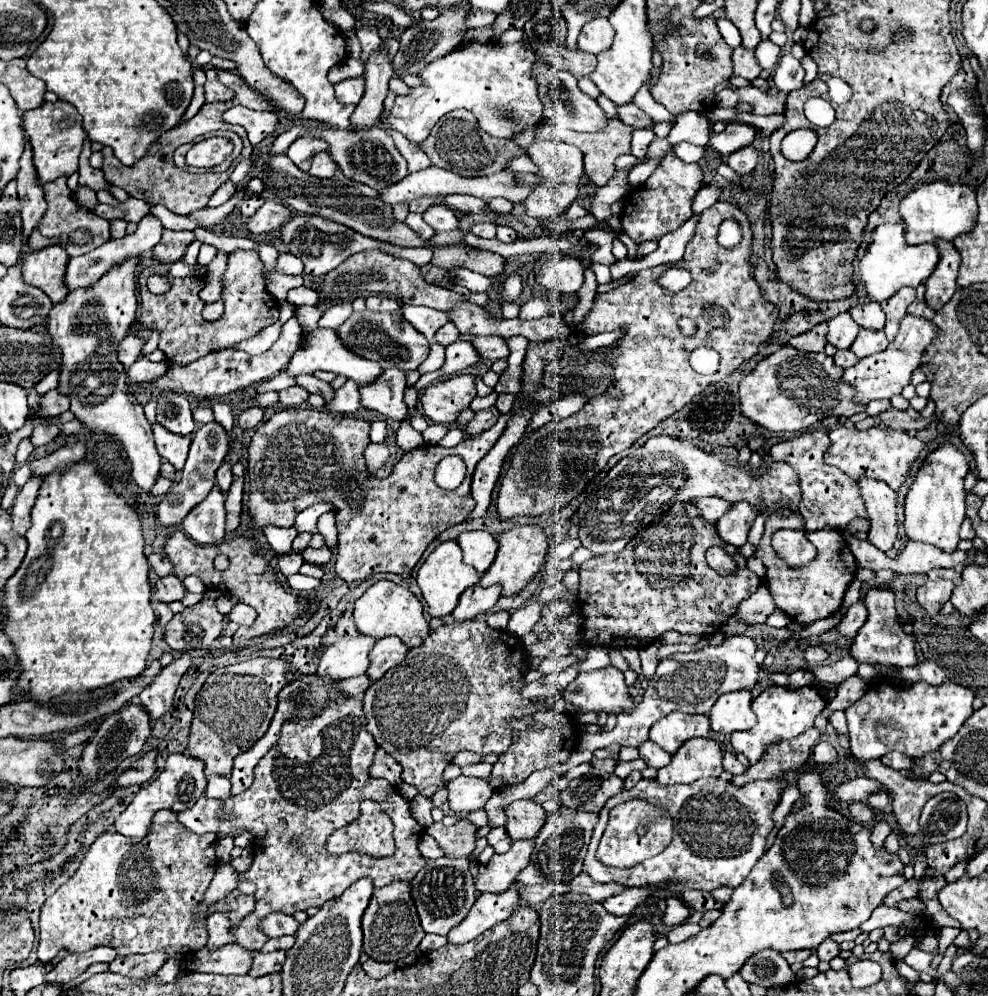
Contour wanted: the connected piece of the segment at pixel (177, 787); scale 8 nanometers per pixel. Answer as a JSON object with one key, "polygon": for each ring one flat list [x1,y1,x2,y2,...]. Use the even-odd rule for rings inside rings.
{"polygon":[[171,754,167,758,165,770,157,776,157,780,153,780,151,784,141,788,137,792,137,796,133,798,133,804,129,804,129,808,115,820,115,830,123,836,141,836,143,838,149,834,155,812,159,812,163,808,181,812,181,810,193,806,205,792,205,786,207,786,207,780,203,774,201,760,193,760,193,756,187,756,187,754]]}

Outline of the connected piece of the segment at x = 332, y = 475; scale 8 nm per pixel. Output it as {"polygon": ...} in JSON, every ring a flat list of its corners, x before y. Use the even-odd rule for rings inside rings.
{"polygon":[[285,408,275,412,265,424,259,426,251,444,249,444,249,514,257,530,263,526,281,526,291,528,301,510,317,504,329,502,335,510,335,522,339,530,339,552,337,552,337,576,345,582,363,582,379,572,407,574,419,562,425,548,447,528,461,524,469,518,475,500,471,498,471,476,477,462,489,452,489,448,501,436,509,414,501,414,499,422,473,440,463,440,455,448,441,446,421,446,409,450,409,462,399,462,395,466,395,478,373,478,365,466,363,450,369,444,369,422,351,418,351,416,333,416,327,410,313,408],[447,456,461,456,467,464,467,476,455,490,443,490,435,484,435,468]]}

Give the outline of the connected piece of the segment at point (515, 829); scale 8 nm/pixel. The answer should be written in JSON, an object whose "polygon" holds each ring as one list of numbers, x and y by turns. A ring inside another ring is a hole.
{"polygon":[[517,800,507,808,505,830,513,840,531,840,545,822,545,810,533,800]]}

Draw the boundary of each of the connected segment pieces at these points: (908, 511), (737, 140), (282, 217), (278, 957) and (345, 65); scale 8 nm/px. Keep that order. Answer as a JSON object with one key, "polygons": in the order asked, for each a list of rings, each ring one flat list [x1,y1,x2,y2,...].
{"polygons":[[[945,444,927,456,905,498,905,534,909,540,933,544,943,552,957,550,957,544,961,540,959,528,965,520,963,480,967,472,967,460,955,446]],[[729,122,727,128,721,134,711,132,711,146,721,154,721,156,729,156,745,146,749,146,755,140,757,130,749,124,743,122]],[[267,200,251,218,247,218,245,228,247,228,253,236,259,236,259,234,277,230,287,218,291,218,291,212,289,212,285,206,281,206,279,202]],[[279,950,279,952,273,952,273,954,263,954,263,952,257,952,255,958,253,958,253,966,249,970,249,976,267,976,267,974,275,974,275,972,281,972,283,964,285,964,285,958,287,958,287,952]],[[345,58,341,64,333,66,329,70,329,82,331,84,337,84,341,80,347,80,347,78,357,78,357,76,363,76,365,64,361,60,353,60,353,58]]]}

